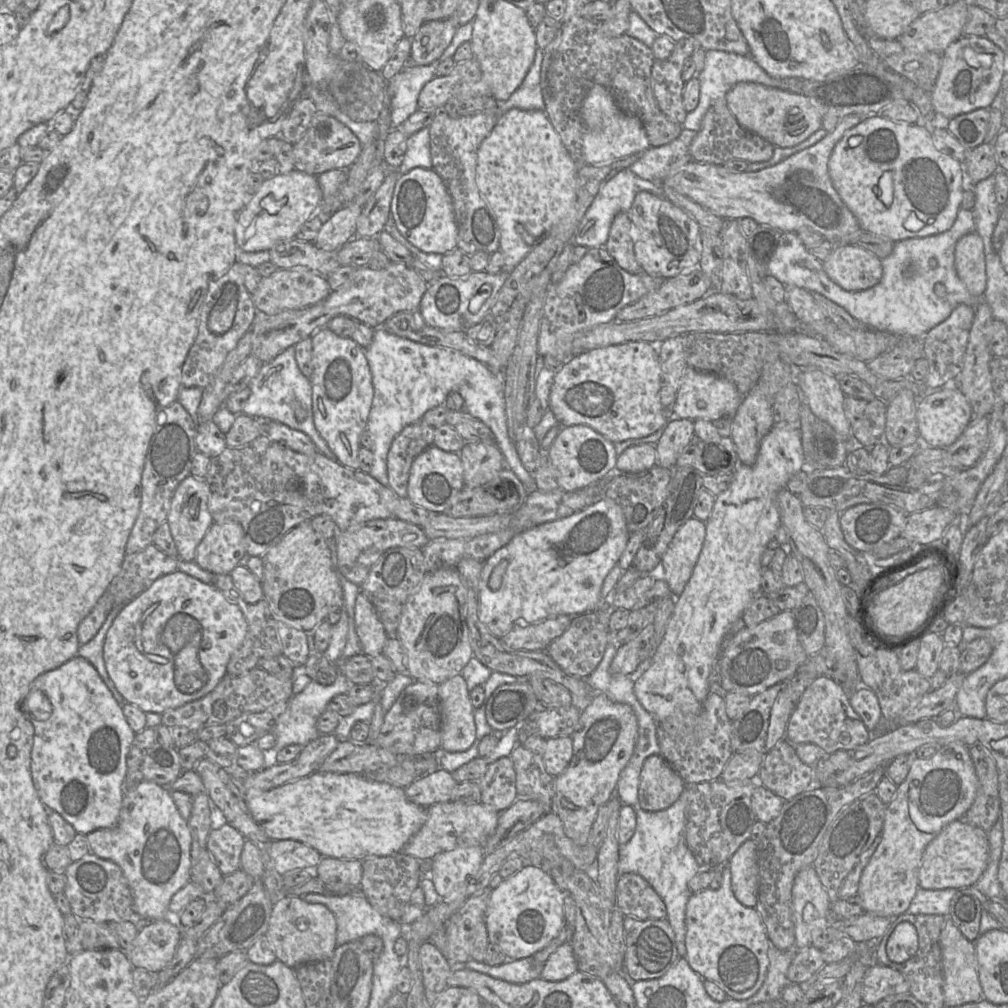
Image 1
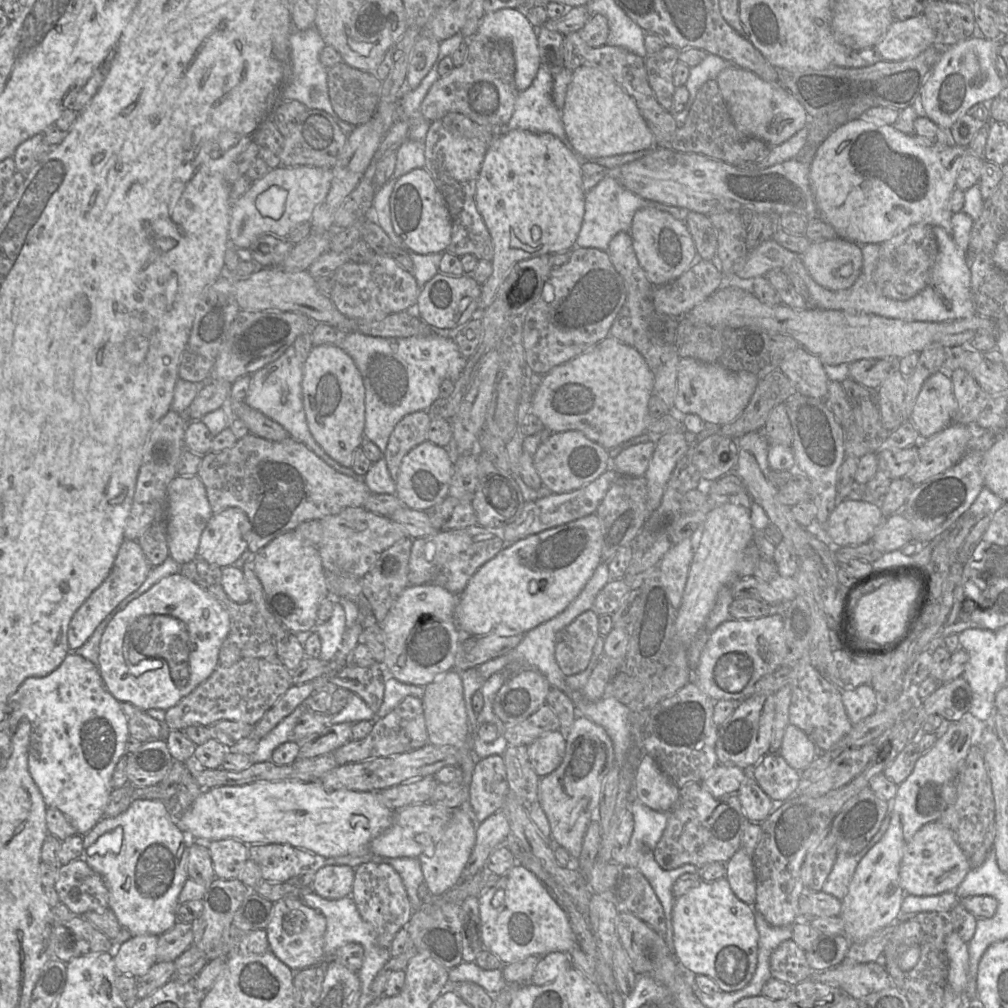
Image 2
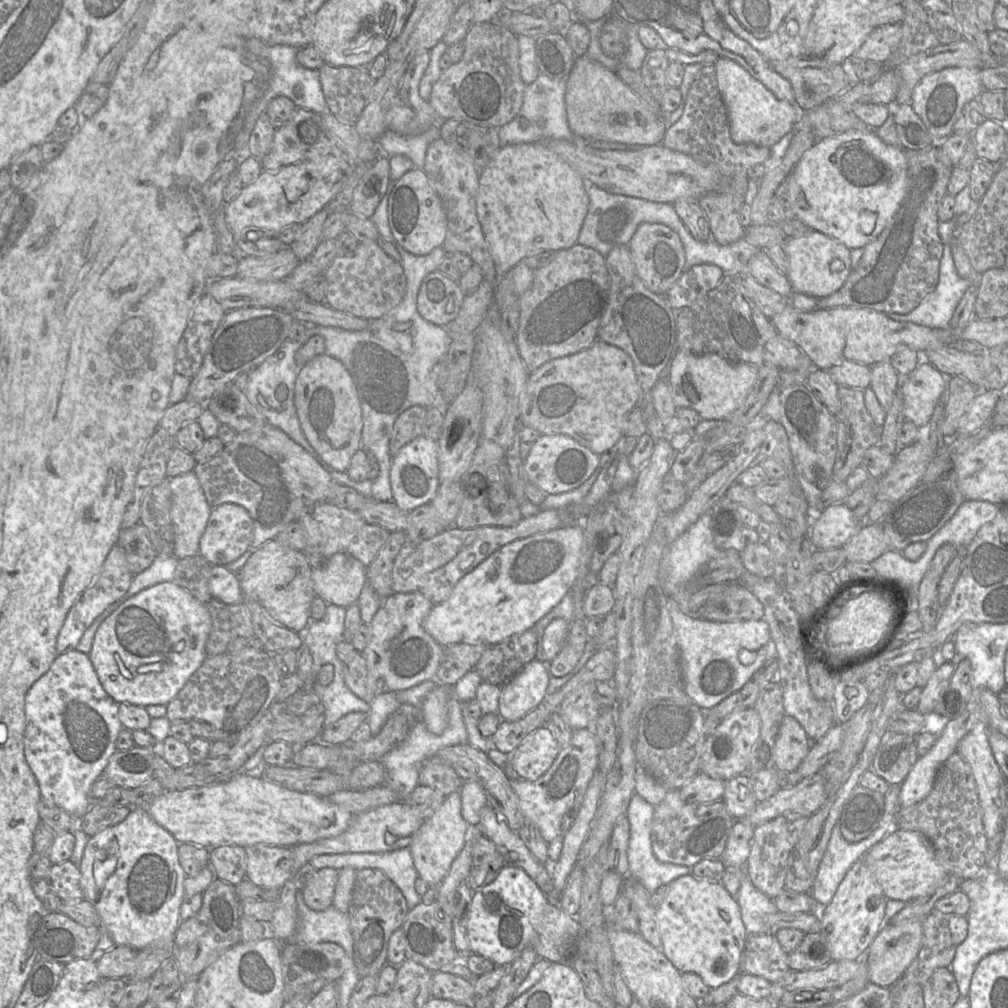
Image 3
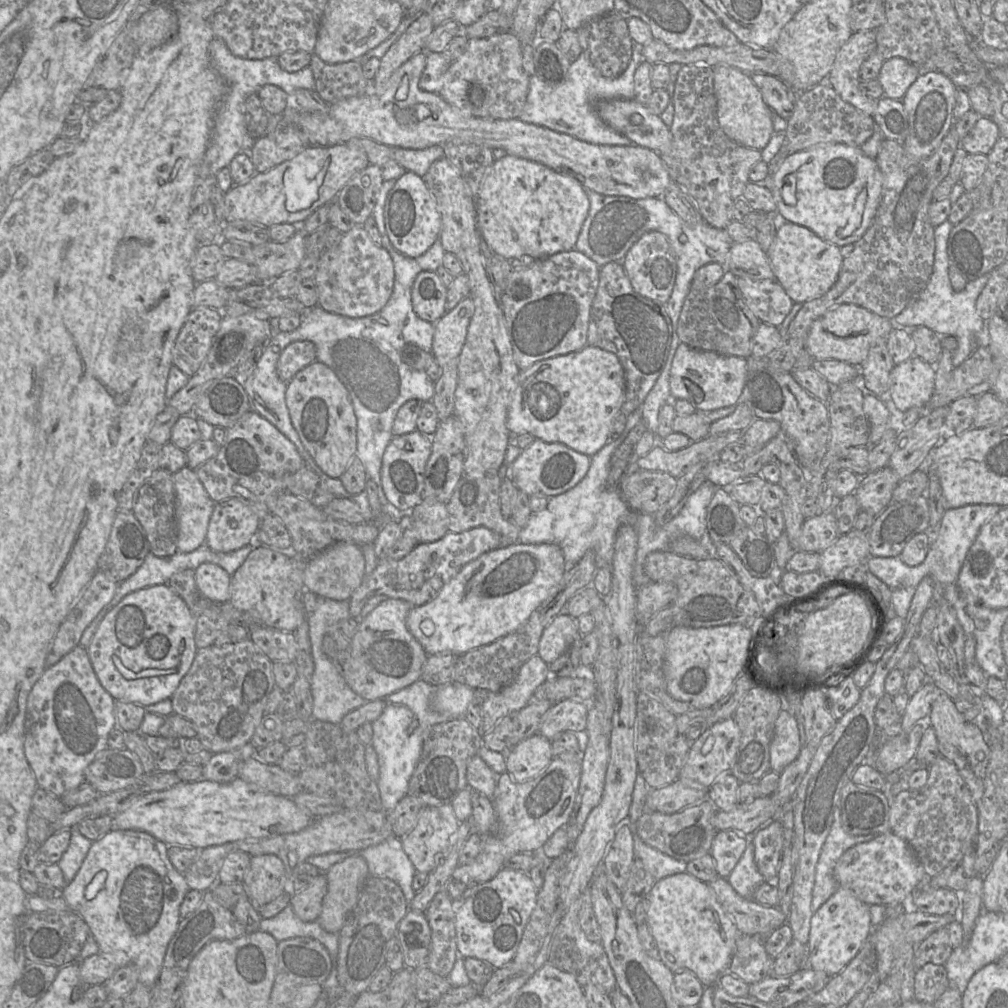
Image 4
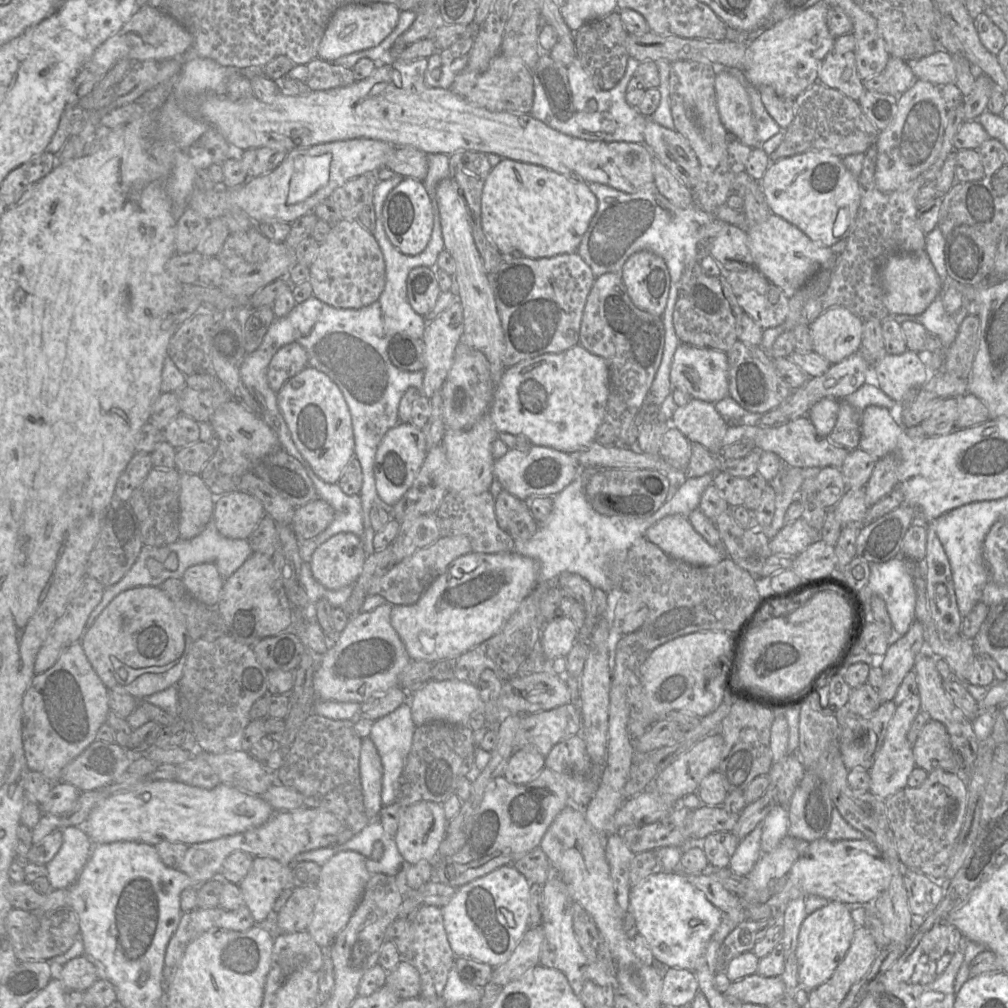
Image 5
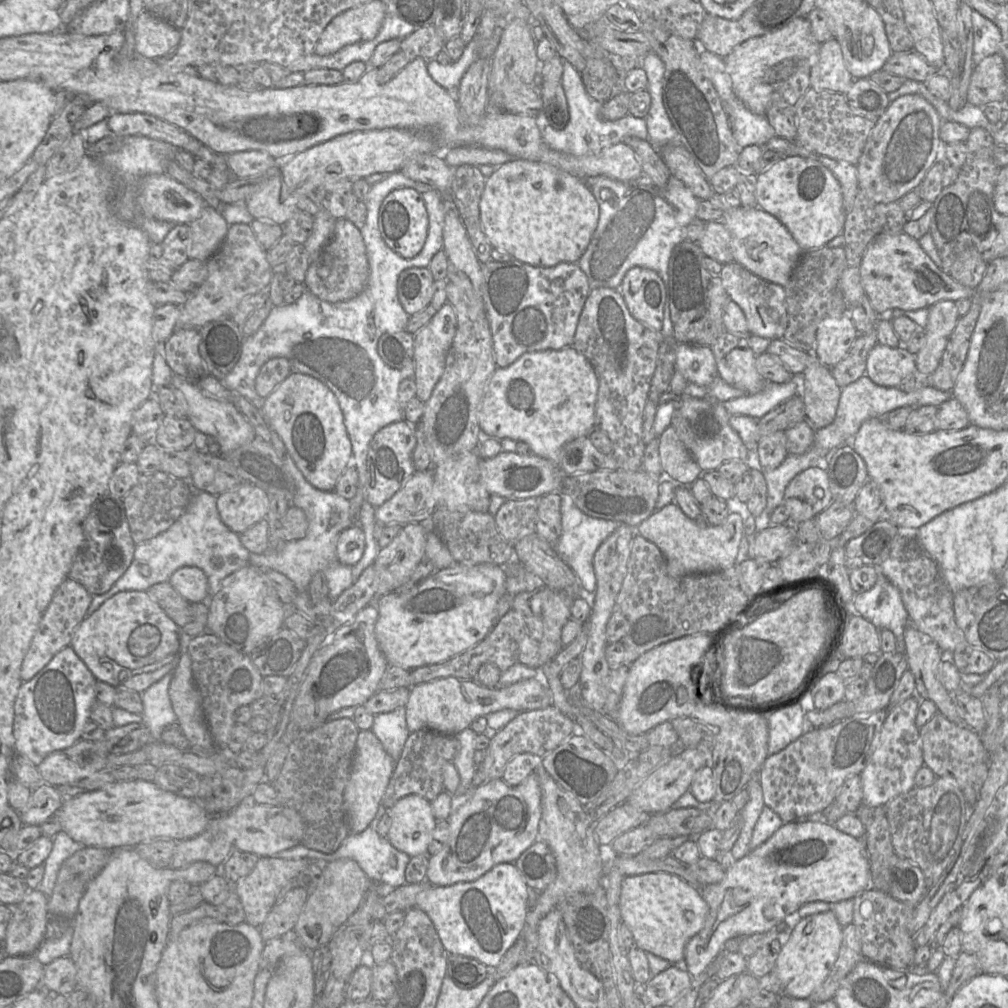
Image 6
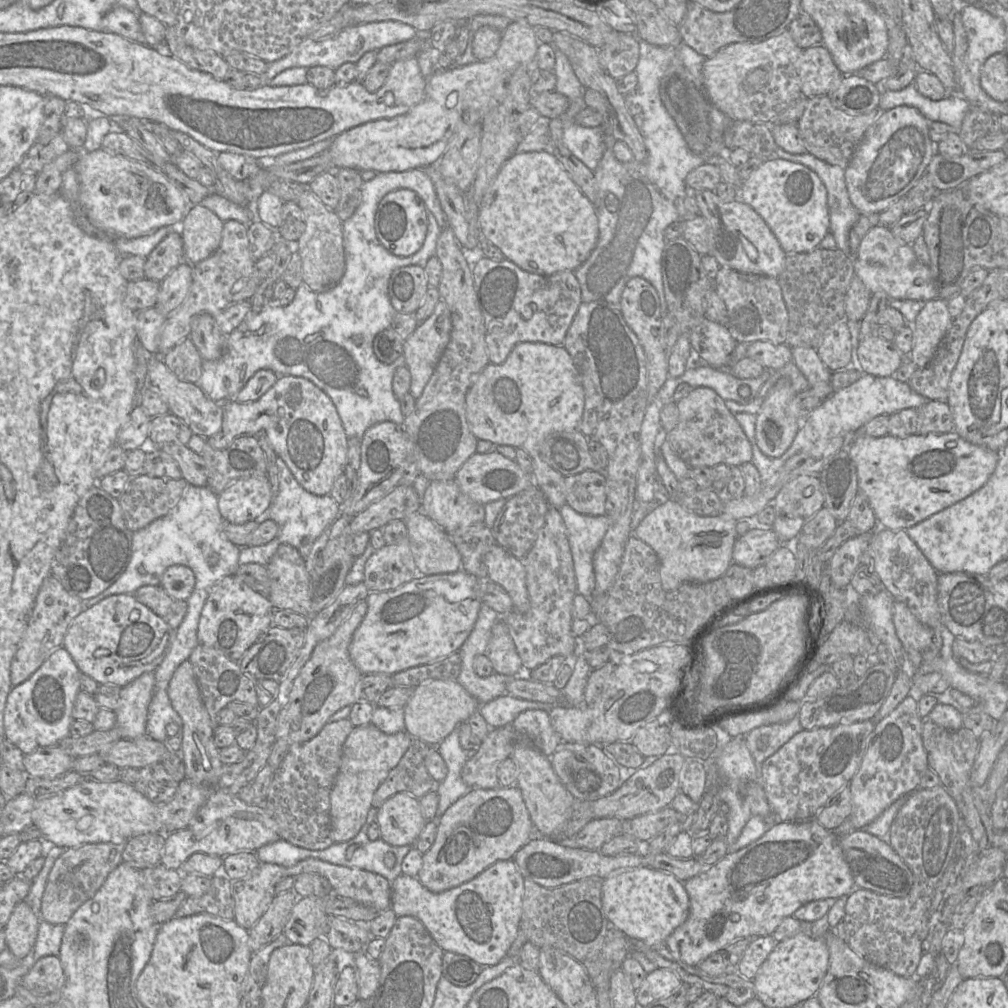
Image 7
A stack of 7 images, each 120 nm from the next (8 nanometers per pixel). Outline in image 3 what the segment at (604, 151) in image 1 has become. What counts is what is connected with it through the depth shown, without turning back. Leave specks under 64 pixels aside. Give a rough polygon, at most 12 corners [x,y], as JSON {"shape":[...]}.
{"shape":[[586,54],[567,76],[570,129],[651,146],[668,127]]}

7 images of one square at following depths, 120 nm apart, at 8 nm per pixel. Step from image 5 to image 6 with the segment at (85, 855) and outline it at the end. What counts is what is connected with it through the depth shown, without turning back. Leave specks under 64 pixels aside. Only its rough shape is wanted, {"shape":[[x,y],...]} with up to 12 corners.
{"shape":[[64,831],[53,837],[36,889],[50,897],[62,863],[83,847]]}

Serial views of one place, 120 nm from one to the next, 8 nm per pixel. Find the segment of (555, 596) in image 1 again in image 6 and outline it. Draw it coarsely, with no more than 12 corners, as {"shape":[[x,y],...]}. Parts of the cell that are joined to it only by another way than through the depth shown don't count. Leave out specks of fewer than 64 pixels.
{"shape":[[456,562],[380,596],[375,637],[412,671],[499,620],[503,566]]}

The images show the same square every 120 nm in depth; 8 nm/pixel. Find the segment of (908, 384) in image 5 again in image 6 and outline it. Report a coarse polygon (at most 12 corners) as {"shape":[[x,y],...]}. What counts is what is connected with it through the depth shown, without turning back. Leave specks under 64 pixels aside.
{"shape":[[876,344],[866,376],[898,387],[917,373],[915,355],[903,345]]}

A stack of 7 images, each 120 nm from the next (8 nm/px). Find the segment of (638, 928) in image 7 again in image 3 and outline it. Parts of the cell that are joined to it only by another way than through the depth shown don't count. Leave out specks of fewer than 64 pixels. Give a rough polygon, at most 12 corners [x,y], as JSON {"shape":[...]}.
{"shape":[[678,877],[656,908],[662,952],[716,989],[748,933],[721,882]]}

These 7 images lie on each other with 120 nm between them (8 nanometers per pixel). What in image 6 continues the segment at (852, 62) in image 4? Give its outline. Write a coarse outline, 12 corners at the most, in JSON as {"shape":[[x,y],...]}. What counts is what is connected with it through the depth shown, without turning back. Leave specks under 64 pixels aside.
{"shape":[[821,44],[810,87],[846,94],[854,78],[840,44]]}

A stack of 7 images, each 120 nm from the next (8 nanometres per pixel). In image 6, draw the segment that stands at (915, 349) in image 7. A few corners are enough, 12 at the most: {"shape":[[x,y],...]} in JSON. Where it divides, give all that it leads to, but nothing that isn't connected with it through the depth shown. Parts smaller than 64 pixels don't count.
{"shape":[[954,301],[929,307],[918,375],[937,369],[958,319]]}

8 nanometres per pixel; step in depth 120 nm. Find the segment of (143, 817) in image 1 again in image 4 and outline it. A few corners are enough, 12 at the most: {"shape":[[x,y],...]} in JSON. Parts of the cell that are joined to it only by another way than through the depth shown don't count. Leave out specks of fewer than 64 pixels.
{"shape":[[94,841],[59,892],[154,987],[189,891],[168,845]]}

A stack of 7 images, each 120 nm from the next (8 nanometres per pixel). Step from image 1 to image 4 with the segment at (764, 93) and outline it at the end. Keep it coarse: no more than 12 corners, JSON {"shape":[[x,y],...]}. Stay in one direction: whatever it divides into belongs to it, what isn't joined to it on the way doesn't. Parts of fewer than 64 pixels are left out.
{"shape":[[713,67],[717,119],[732,141],[762,150],[772,110],[750,74]]}

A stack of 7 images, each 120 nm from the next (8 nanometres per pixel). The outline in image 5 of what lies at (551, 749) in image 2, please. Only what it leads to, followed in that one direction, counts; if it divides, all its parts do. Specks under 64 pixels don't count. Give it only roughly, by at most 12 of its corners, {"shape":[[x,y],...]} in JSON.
{"shape":[[535,747],[515,749],[503,776],[526,784],[545,767]]}

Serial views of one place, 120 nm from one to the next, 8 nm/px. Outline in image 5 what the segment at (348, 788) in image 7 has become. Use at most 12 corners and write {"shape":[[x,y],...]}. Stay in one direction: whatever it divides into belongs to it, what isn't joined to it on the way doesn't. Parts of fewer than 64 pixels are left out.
{"shape":[[370,737],[359,768],[366,815],[379,819],[383,766]]}

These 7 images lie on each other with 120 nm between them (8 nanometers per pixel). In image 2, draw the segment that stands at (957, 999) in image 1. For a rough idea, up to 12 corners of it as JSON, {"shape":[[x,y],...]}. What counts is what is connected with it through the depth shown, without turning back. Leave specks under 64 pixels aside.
{"shape":[[952,931],[945,937],[947,984],[965,992],[968,945]]}

